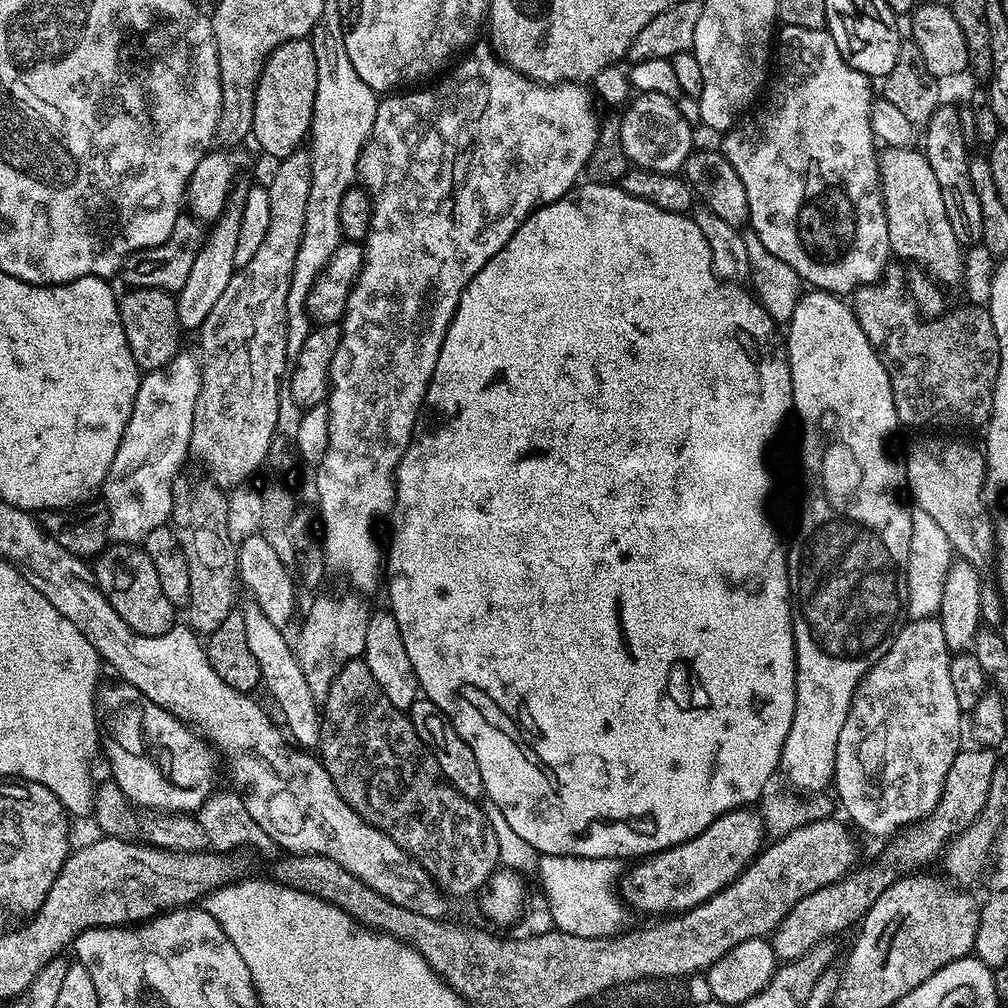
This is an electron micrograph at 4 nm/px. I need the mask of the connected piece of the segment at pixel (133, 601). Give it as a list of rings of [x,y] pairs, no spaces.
[[[119,542],[109,543],[95,557],[94,583],[108,599],[110,606],[118,610],[122,622],[126,622],[126,626],[130,626],[138,634],[157,636],[172,629],[174,606],[166,598],[166,594],[162,594],[162,585],[154,571],[154,562],[150,562],[150,554],[146,554],[143,547]]]

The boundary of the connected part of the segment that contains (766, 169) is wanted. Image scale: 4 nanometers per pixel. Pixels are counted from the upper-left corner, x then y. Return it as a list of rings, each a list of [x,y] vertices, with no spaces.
[[[789,24],[778,32],[774,72],[780,77],[767,85],[764,105],[723,133],[724,157],[738,170],[738,178],[746,186],[750,227],[762,238],[762,246],[774,258],[782,258],[805,285],[833,294],[855,293],[857,288],[881,279],[890,261],[888,223],[880,189],[880,152],[872,129],[873,81],[846,63],[824,28]]]

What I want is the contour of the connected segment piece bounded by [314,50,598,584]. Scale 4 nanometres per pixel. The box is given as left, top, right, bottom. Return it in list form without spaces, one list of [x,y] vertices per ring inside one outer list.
[[[488,50],[467,56],[463,57],[465,60],[460,65],[457,63],[451,71],[441,75],[433,88],[420,86],[415,90],[385,95],[376,105],[372,133],[360,156],[358,176],[363,187],[372,195],[372,225],[364,244],[364,269],[361,270],[360,277],[357,278],[346,302],[340,330],[340,345],[331,366],[332,383],[326,401],[330,410],[330,442],[326,446],[322,462],[314,468],[320,510],[318,520],[322,525],[324,554],[330,558],[333,565],[341,564],[358,584],[376,580],[380,576],[380,544],[376,541],[376,523],[379,522],[380,516],[388,518],[392,515],[392,508],[396,504],[394,483],[396,467],[400,465],[400,459],[403,458],[416,431],[416,418],[420,414],[428,383],[432,380],[434,366],[440,357],[442,342],[446,338],[446,330],[454,318],[464,287],[476,277],[482,266],[486,266],[486,262],[490,262],[490,258],[494,258],[494,254],[498,254],[498,250],[502,250],[502,246],[506,246],[506,242],[510,242],[510,238],[537,208],[562,198],[577,187],[581,179],[579,176],[587,169],[588,159],[598,138],[598,116],[592,113],[592,104],[588,101],[590,92],[587,87],[579,84],[539,84],[536,80],[528,80],[521,72],[514,71],[507,62],[498,59]]]

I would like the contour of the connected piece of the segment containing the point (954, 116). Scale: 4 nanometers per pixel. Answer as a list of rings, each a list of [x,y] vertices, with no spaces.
[[[948,102],[941,103],[928,119],[922,132],[922,144],[923,140],[923,154],[930,162],[930,170],[934,170],[934,178],[938,178],[938,190],[942,190],[942,202],[946,205],[946,218],[950,218],[950,226],[954,226],[958,242],[965,249],[979,245],[982,241],[982,206],[978,206],[978,194],[974,194],[974,182],[970,182],[970,149],[964,145],[960,116]]]

